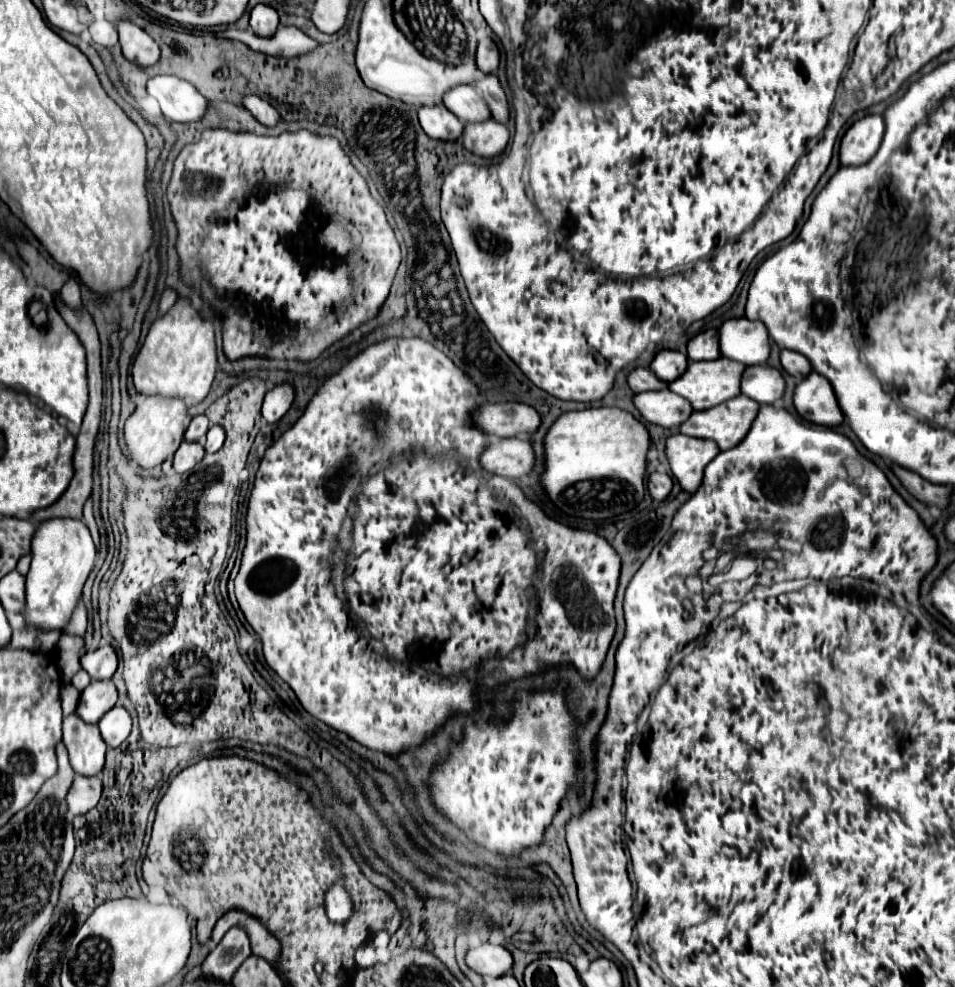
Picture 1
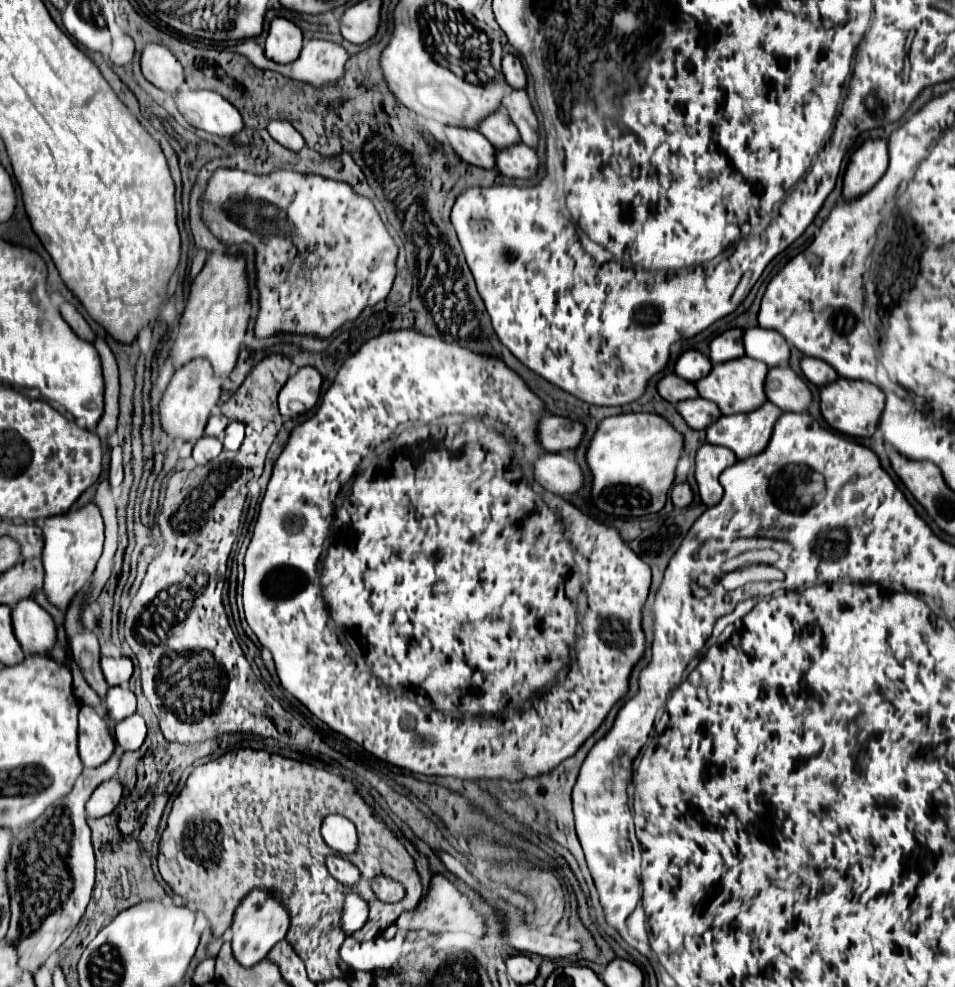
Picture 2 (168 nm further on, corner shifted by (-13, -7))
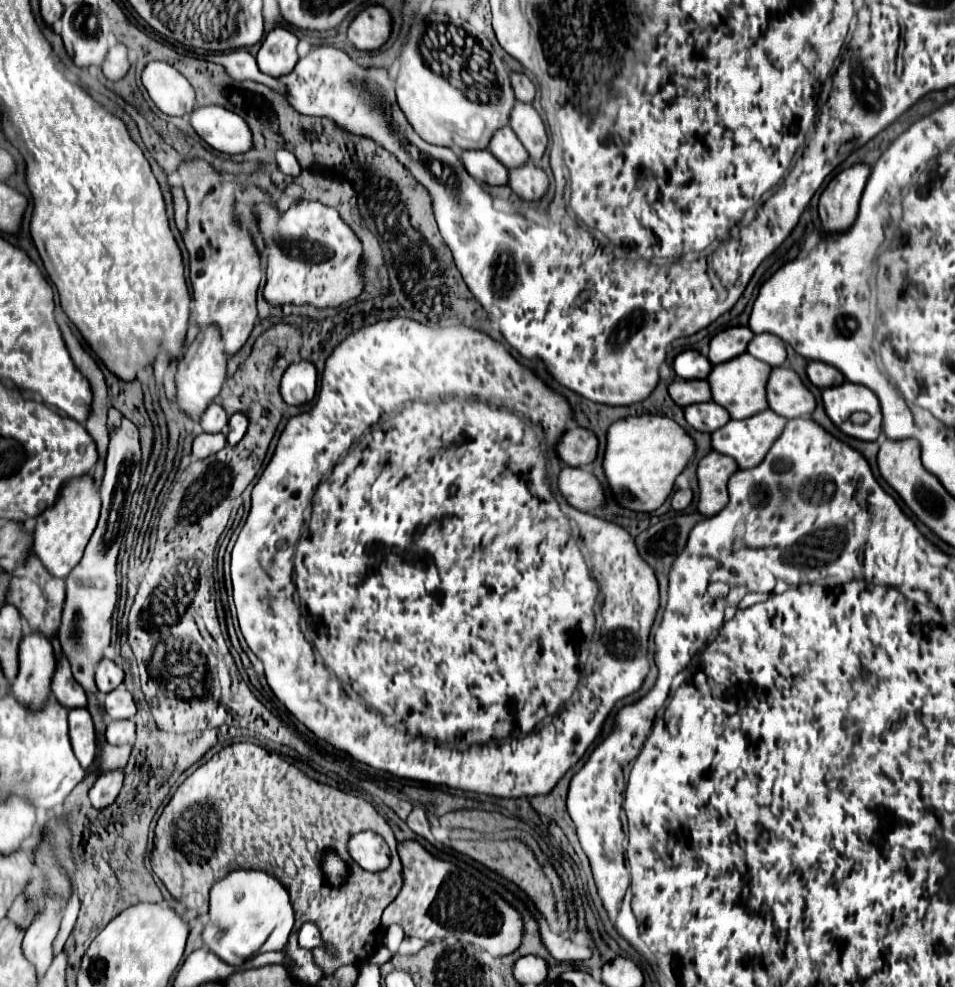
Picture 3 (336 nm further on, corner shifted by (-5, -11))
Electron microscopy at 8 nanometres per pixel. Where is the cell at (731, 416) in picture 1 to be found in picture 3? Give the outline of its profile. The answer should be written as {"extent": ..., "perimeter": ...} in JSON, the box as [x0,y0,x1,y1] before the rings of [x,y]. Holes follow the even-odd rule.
{"extent":[712,409,788,469],"perimeter":[[[766,409],[766,411],[762,411],[762,413],[758,413],[758,415],[750,417],[750,419],[744,419],[744,421],[734,421],[732,419],[726,427],[712,433],[712,447],[714,447],[714,451],[736,459],[740,469],[752,469],[758,463],[762,463],[762,459],[766,457],[766,453],[770,451],[774,441],[784,431],[782,427],[786,425],[786,421],[788,419],[776,415],[772,409]]]}

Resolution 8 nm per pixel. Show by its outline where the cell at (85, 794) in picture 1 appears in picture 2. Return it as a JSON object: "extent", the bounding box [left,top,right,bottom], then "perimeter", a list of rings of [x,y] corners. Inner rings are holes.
{"extent":[86,779,122,817],"perimeter":[[[110,779],[110,781],[104,781],[96,787],[96,791],[92,793],[92,797],[88,799],[86,803],[86,811],[90,817],[104,817],[104,815],[110,815],[118,801],[122,797],[122,785],[118,779]]]}

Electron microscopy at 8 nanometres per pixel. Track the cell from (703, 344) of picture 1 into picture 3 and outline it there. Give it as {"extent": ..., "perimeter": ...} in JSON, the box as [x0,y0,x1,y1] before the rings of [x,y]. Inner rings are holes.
{"extent":[710,327,752,365],"perimeter":[[[730,327],[726,331],[720,331],[712,341],[710,341],[710,363],[718,365],[724,361],[730,361],[738,355],[742,355],[752,341],[752,331],[748,327]]]}

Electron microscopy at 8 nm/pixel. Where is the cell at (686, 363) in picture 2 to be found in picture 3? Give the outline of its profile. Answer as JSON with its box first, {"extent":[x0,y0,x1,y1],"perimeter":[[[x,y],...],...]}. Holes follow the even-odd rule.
{"extent":[674,349,712,379],"perimeter":[[[688,349],[674,359],[674,371],[682,379],[706,379],[712,371],[712,363],[698,351]]]}

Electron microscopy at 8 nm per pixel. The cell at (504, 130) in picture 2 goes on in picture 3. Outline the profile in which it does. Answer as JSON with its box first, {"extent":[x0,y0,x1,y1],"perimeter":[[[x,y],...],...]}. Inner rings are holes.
{"extent":[488,125,528,169],"perimeter":[[[508,125],[494,133],[488,149],[506,169],[522,167],[522,163],[528,161],[528,151],[524,149],[520,139],[516,137],[516,133]]]}

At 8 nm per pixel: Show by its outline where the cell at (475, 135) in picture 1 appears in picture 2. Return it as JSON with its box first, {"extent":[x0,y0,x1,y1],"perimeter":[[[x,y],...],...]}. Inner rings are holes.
{"extent":[496,141,538,179],"perimeter":[[[522,141],[496,149],[496,169],[506,177],[520,177],[526,179],[536,173],[538,157],[532,147],[526,147]]]}

